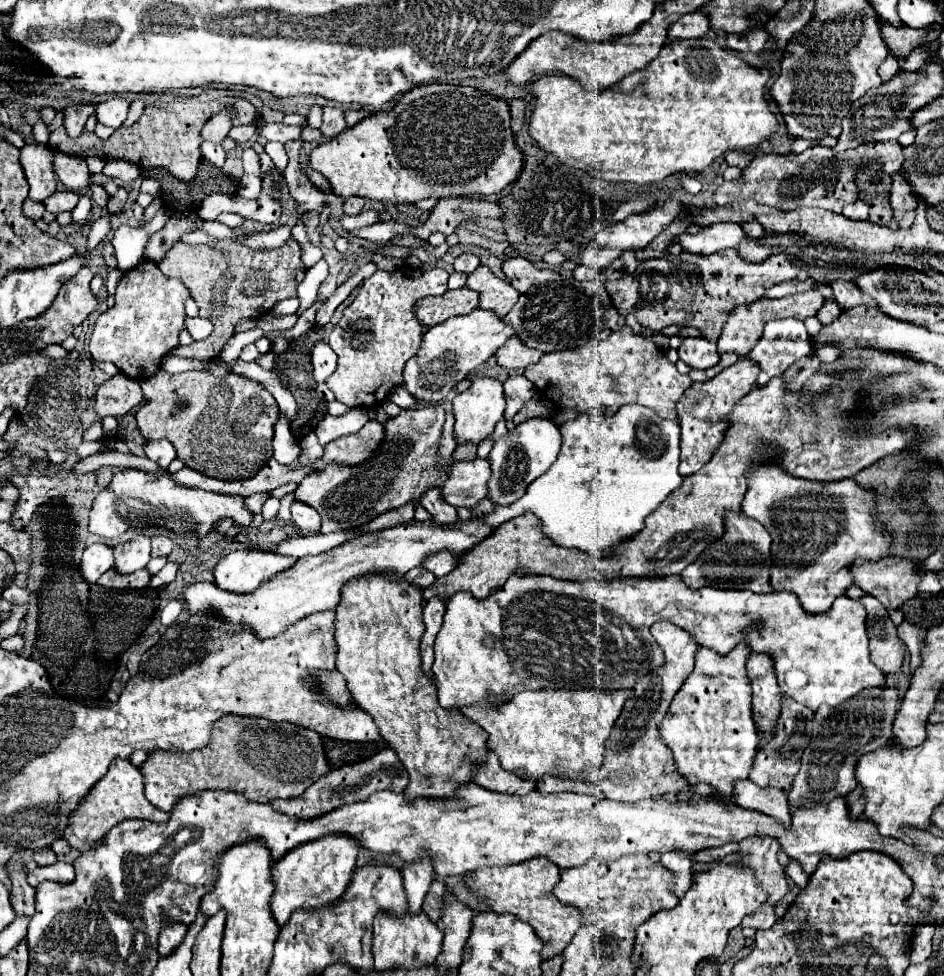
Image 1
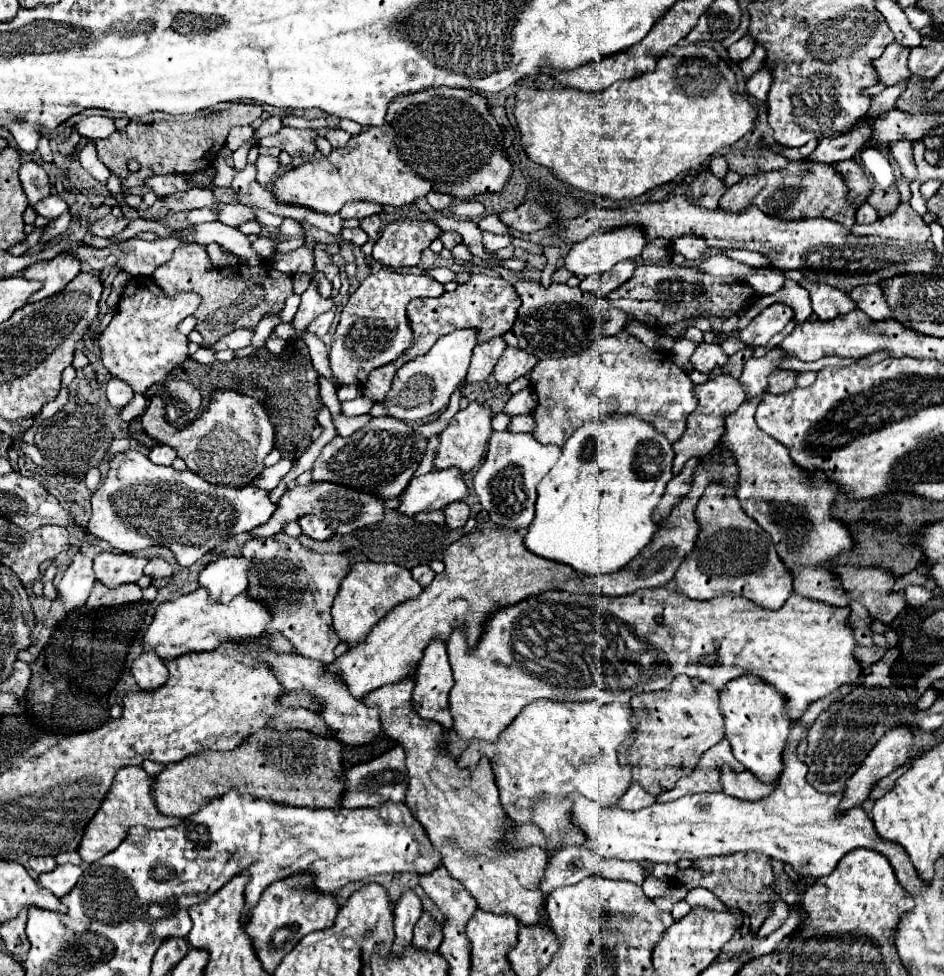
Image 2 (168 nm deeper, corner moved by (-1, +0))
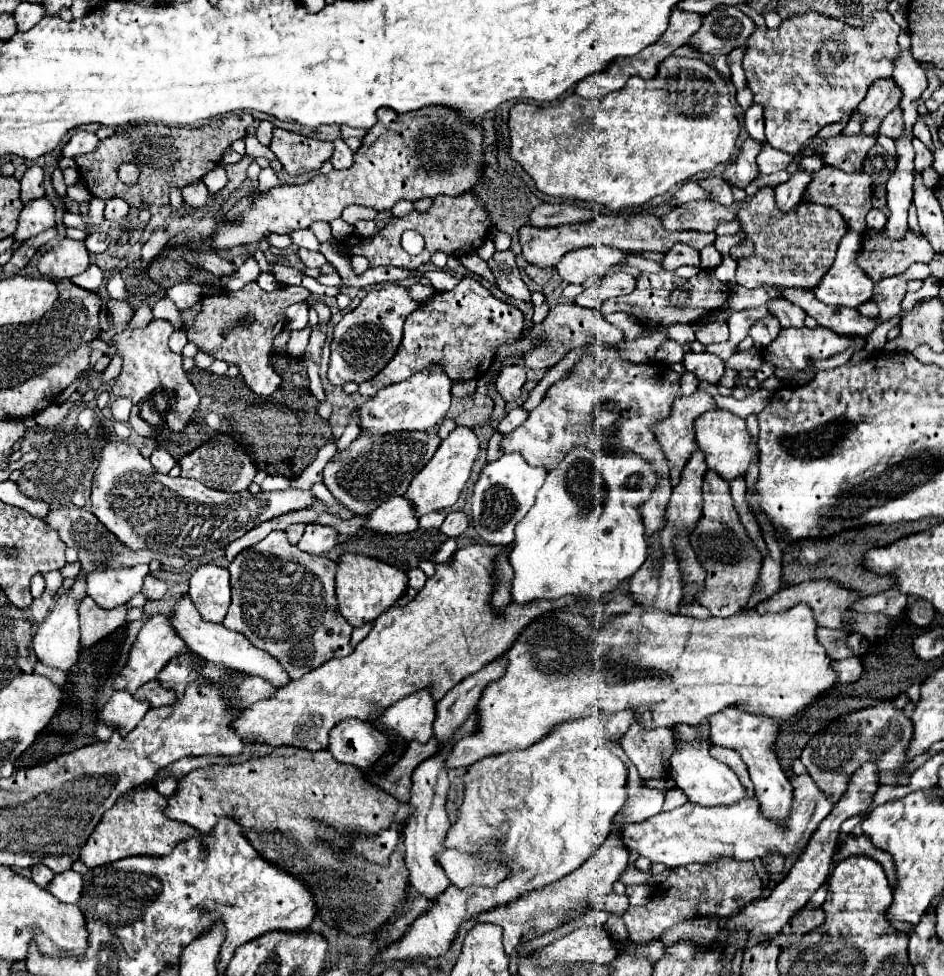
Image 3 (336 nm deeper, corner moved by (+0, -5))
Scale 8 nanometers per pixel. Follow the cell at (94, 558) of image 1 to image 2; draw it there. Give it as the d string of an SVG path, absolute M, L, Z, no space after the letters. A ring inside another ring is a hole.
M79 552L73 560L73 564L65 570L61 582L57 584L57 592L59 592L59 600L63 602L65 606L65 612L75 612L79 610L91 588L93 588L93 582L95 582L95 574L93 574L93 560Z

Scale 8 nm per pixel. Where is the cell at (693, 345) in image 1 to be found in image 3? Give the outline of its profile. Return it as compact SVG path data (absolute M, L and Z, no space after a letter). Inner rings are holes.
M686 353L684 355L686 371L692 371L700 381L718 383L724 373L724 361L710 353Z

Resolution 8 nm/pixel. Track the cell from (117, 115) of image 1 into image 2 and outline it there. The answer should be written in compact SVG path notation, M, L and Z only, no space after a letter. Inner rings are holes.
M89 116L75 124L75 132L79 132L79 136L83 138L99 140L99 138L111 136L115 132L115 124L113 124L113 118L107 118L107 116Z

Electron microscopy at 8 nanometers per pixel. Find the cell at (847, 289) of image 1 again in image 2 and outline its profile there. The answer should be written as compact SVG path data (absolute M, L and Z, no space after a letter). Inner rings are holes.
M867 284L867 286L857 286L849 292L853 302L857 304L859 310L863 310L871 320L891 320L891 308L887 306L881 288L877 284Z

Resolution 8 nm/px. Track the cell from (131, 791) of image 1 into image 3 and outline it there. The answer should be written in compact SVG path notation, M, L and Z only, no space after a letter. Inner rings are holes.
M132 787L130 791L126 791L114 803L114 807L104 813L102 821L98 823L98 829L94 829L94 833L90 835L90 841L86 841L86 845L82 847L80 861L92 869L92 867L106 865L110 861L118 861L130 855L166 855L174 849L178 841L192 835L194 837L200 835L194 827L168 819L162 813L166 803L168 799L160 795L154 787L144 787L144 789Z

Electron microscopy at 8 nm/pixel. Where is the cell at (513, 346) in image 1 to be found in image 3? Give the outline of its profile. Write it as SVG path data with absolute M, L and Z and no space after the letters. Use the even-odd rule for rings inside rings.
M508 365L496 379L496 389L498 393L510 403L520 397L522 385L526 381L526 369L520 365Z

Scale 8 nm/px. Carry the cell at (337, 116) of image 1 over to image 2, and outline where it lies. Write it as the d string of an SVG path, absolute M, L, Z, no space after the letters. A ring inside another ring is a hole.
M329 128L327 134L325 134L325 138L331 142L333 148L343 148L349 142L351 136L345 130L341 130L341 128Z

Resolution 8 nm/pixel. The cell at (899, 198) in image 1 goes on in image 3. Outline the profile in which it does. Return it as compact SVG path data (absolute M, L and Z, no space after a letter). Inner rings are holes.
M894 109L880 125L880 133L894 139L894 141L898 141L904 135L904 131L906 131L906 127L902 123L902 113L898 109Z

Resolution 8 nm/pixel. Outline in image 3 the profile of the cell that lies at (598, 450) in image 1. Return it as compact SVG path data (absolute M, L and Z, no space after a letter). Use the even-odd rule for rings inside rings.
M574 447L564 461L552 469L536 495L534 507L518 523L514 547L510 551L510 565L514 567L512 601L528 603L532 599L558 599L564 595L590 597L600 601L604 593L614 591L624 579L632 577L646 559L644 521L640 515L642 503L646 503L658 485L660 477L652 461L622 451L618 457L598 457L588 447Z

